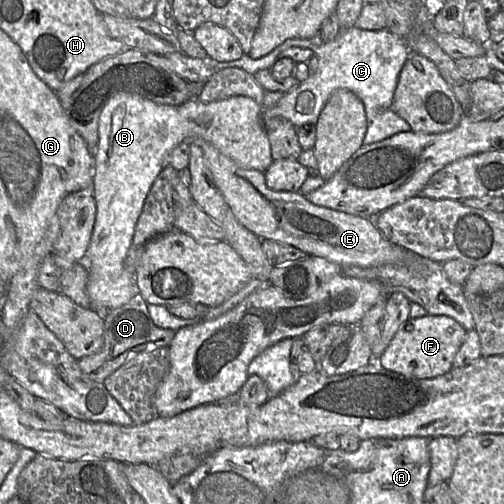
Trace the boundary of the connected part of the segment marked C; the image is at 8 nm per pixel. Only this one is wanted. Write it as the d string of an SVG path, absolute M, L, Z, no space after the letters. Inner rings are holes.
M351 27L346 30L339 31L337 37L325 42L322 40L319 34L310 38L289 38L286 39L279 46L274 48L267 55L252 59L249 54L243 54L239 59L229 62L217 62L207 56L207 62L211 64L216 70L237 67L244 71L255 74L263 69L270 69L279 58L279 55L290 47L308 48L314 52L317 57L316 70L311 72L308 78L298 83L293 89L284 93L283 97L277 102L277 104L270 108L262 108L263 116L275 117L281 116L290 121L295 127L303 126L305 124L316 125L321 110L329 99L330 95L336 89L347 89L355 93L363 102L367 118L367 132L364 137L363 145L369 145L375 142L382 141L397 133L412 131L411 126L401 118L393 109L394 93L398 85L400 73L411 55L411 50L406 43L405 39L397 36L389 31L387 28L383 30L364 30L356 27ZM383 107L386 109L384 113L378 113L378 108Z

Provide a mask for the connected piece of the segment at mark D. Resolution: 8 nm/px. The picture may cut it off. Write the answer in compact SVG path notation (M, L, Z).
M136 294L128 303L113 309L105 318L104 342L101 350L78 360L81 372L96 382L104 380L116 371L131 354L157 347L169 347L176 334L175 330L157 327L148 312L148 303Z

